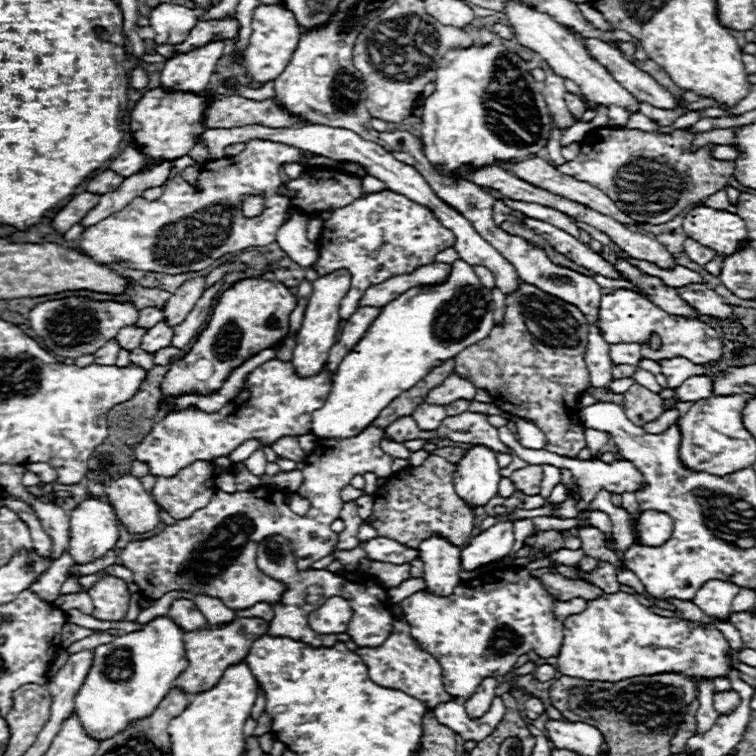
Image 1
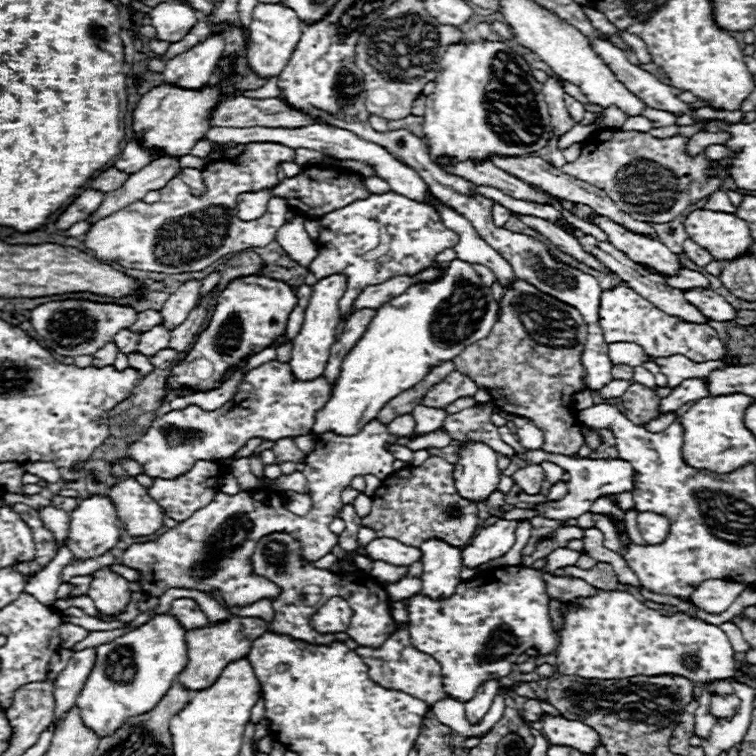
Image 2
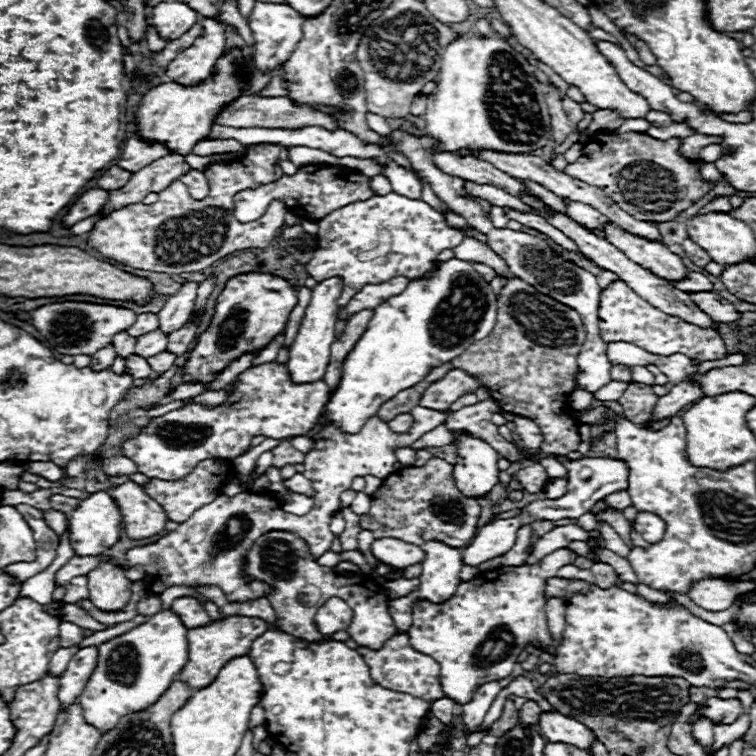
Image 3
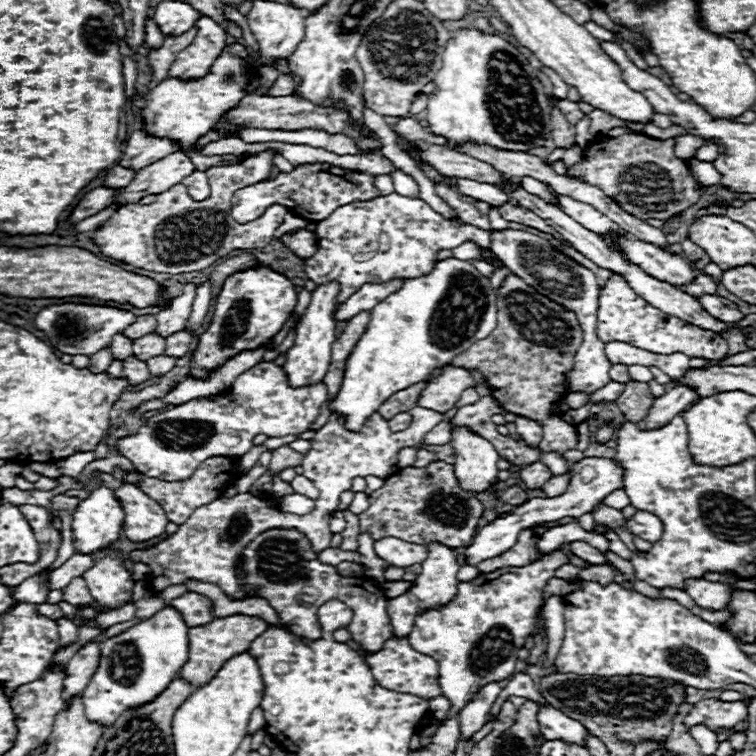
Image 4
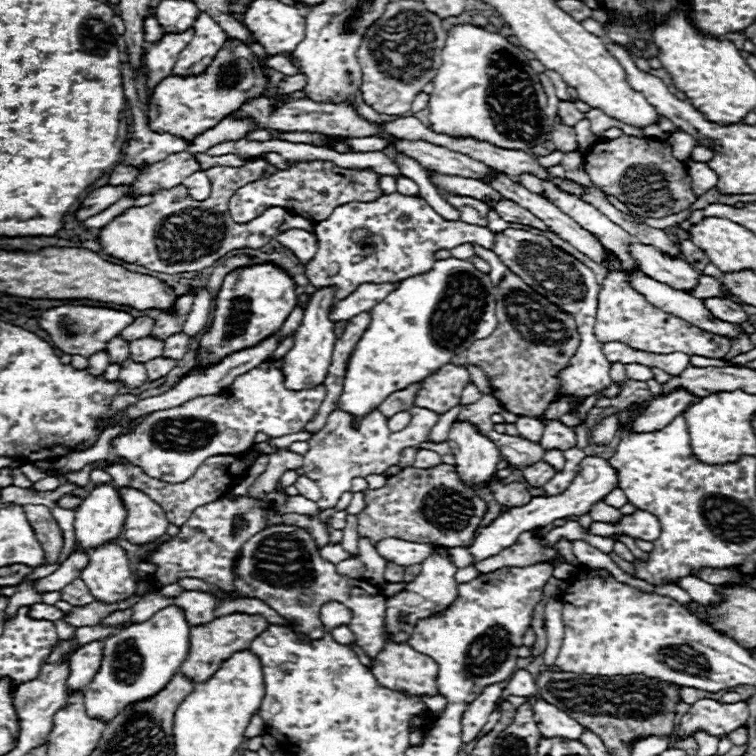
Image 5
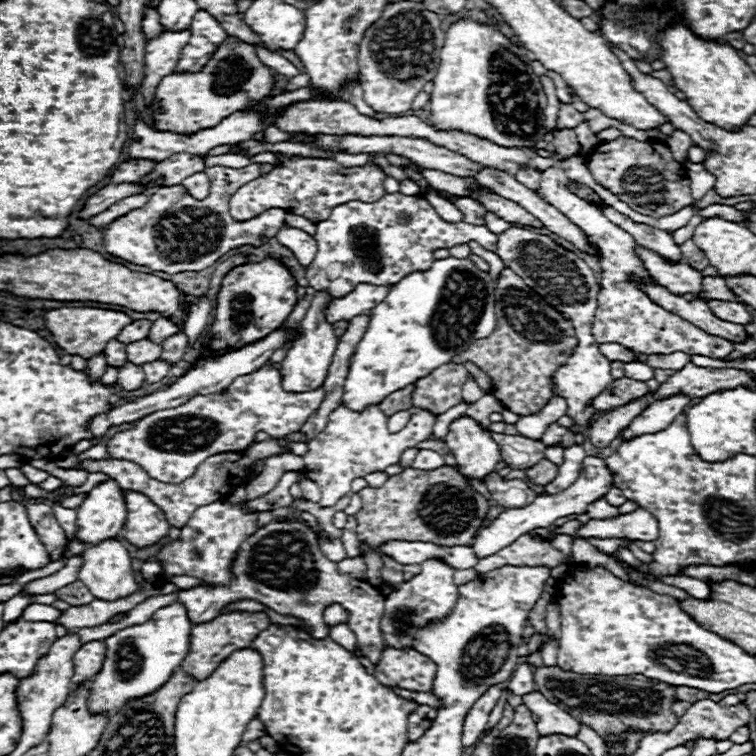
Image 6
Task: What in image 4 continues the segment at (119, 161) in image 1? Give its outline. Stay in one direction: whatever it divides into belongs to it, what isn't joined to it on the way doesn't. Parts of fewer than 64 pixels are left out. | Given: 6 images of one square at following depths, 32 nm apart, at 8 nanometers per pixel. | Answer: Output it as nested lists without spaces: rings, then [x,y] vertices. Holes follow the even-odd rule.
[[[136,130],[130,134],[124,154],[120,158],[120,166],[126,166],[130,170],[140,170],[172,152],[178,152],[176,146],[172,146],[172,142],[168,138],[152,138],[146,136],[142,130]]]

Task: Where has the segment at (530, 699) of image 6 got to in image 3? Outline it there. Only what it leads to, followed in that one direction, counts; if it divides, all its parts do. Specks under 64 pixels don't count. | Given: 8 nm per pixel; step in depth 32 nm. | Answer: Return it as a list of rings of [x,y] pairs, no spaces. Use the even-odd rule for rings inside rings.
[[[542,712],[540,714],[540,734],[548,742],[566,742],[570,746],[578,746],[580,750],[590,752],[592,742],[596,740],[594,732],[588,726],[574,718],[566,718],[560,712]]]

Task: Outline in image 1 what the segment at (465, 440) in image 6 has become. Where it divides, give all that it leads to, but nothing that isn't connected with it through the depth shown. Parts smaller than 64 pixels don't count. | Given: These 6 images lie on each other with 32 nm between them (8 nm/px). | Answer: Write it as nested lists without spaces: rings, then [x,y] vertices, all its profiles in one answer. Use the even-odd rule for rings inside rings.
[[[472,446],[454,472],[456,494],[468,506],[486,506],[498,494],[500,466],[496,454],[486,446]]]

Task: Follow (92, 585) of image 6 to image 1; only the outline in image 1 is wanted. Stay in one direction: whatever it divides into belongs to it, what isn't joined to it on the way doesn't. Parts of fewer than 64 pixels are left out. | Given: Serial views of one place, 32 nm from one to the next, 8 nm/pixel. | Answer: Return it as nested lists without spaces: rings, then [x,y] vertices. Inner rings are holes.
[[[106,576],[100,582],[96,582],[88,590],[88,594],[94,602],[92,616],[96,620],[120,622],[126,618],[126,612],[130,606],[130,590],[128,590],[128,584],[124,580]]]

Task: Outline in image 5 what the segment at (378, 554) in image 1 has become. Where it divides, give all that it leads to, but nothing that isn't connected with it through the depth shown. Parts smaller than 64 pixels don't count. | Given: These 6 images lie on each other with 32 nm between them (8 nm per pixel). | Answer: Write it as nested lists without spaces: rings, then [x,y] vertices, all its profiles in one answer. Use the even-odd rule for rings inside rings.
[[[386,538],[376,544],[376,552],[398,566],[412,566],[412,564],[422,564],[430,554],[432,546],[430,544],[418,544],[418,542],[406,542],[398,538]]]

